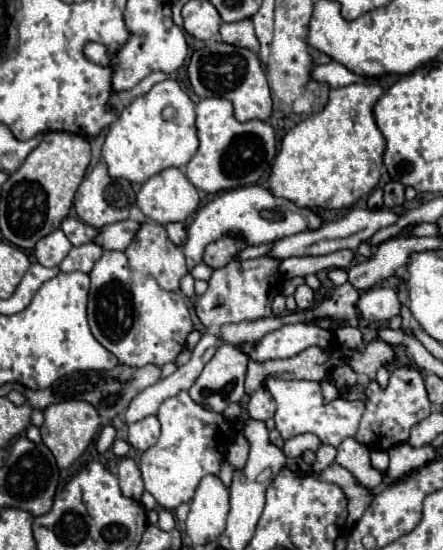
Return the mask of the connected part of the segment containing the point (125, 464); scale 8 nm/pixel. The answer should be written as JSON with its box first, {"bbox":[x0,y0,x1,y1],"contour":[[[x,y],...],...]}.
{"bbox":[117,458,143,500],"contour":[[[121,458],[117,476],[119,476],[119,484],[121,484],[123,496],[133,498],[133,500],[141,500],[143,480],[141,480],[141,472],[139,472],[137,464],[131,458]]]}

